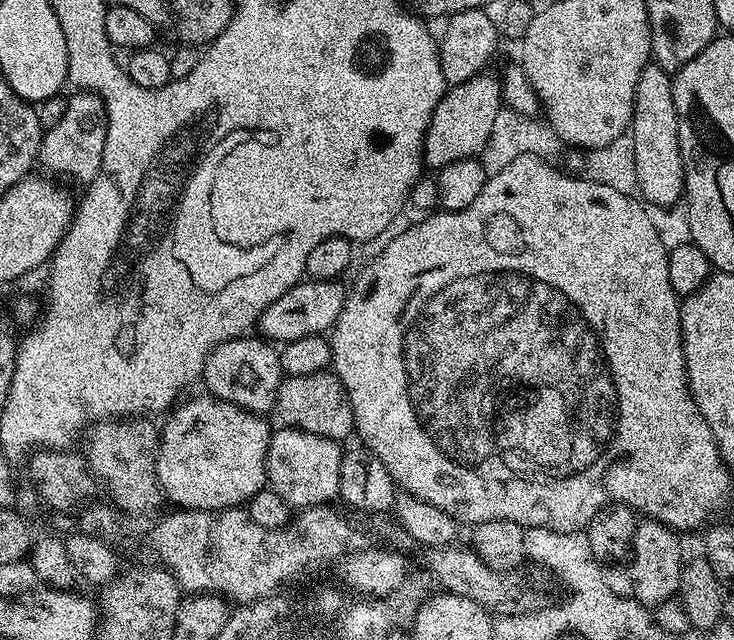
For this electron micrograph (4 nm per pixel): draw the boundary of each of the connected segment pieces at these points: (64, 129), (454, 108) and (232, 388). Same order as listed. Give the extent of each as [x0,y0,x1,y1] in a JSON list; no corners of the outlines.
[[38,91,107,186],[424,70,502,170],[202,334,285,414]]

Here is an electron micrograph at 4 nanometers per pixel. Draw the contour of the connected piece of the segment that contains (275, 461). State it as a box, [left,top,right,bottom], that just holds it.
[266,426,344,510]

